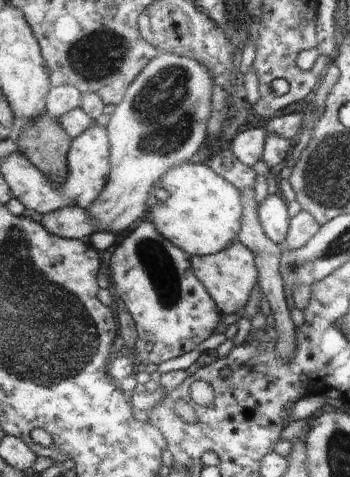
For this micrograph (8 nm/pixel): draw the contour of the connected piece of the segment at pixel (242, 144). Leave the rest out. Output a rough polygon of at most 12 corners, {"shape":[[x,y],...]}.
{"shape":[[263,127],[233,137],[231,150],[246,166],[263,159]]}

